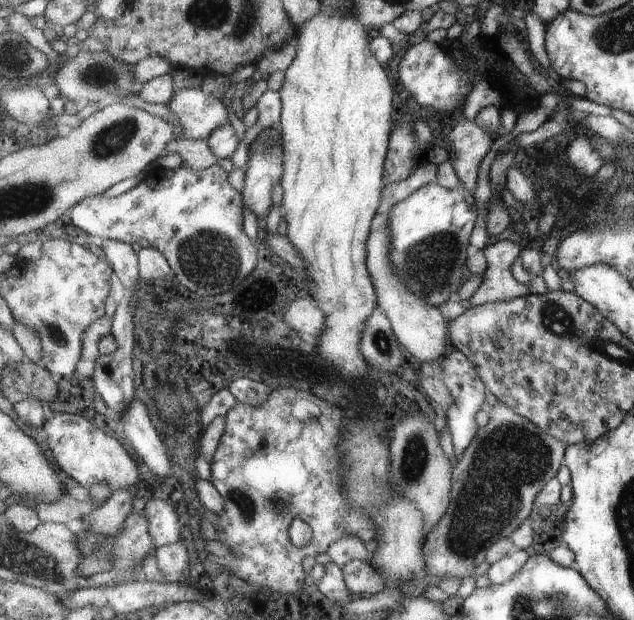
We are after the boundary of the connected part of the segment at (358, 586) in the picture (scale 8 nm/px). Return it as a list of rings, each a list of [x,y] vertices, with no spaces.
[[[351,559],[342,566],[344,582],[355,595],[371,595],[385,586],[378,574],[365,560]]]

